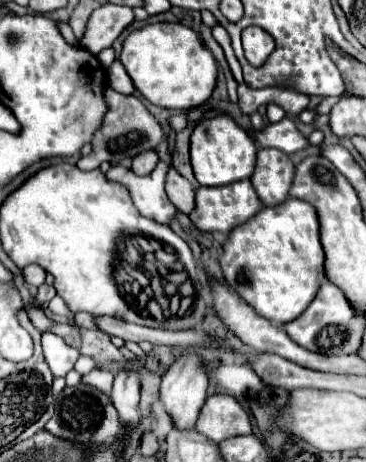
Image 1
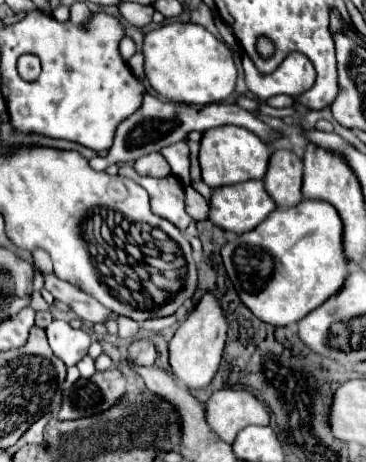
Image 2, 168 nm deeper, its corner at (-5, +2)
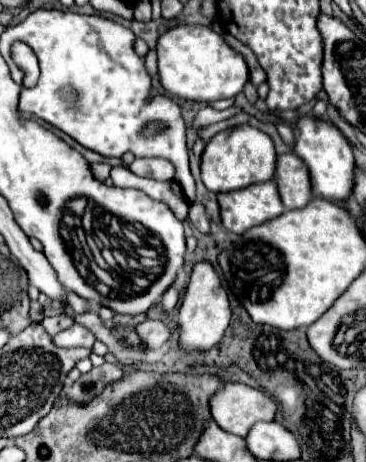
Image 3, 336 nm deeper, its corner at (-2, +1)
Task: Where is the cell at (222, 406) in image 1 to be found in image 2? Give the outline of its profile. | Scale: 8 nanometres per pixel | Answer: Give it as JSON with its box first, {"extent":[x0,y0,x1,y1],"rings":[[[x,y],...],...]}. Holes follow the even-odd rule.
{"extent":[206,389,270,443],"rings":[[[222,389],[214,391],[206,401],[206,417],[218,437],[232,443],[236,435],[248,425],[268,425],[270,413],[250,391]]]}

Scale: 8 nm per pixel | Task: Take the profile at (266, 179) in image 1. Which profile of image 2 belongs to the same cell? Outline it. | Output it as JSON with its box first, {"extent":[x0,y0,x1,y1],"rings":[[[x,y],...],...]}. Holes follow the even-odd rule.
{"extent":[264,151,302,207],"rings":[[[274,151],[264,185],[278,207],[298,205],[302,201],[302,159],[292,151]]]}

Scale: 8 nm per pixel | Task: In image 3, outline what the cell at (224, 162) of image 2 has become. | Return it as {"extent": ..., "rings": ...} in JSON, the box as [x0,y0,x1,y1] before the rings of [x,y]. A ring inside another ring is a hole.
{"extent":[201,126,275,192],"rings":[[[237,126],[215,134],[203,150],[201,156],[201,180],[211,192],[231,192],[237,188],[247,188],[255,182],[271,180],[275,174],[275,148],[271,138],[253,128]]]}

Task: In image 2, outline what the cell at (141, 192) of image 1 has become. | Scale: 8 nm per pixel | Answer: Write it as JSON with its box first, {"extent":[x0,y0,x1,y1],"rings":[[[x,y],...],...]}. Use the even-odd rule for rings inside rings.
{"extent":[120,165,192,231],"rings":[[[120,165],[120,175],[136,181],[138,185],[142,185],[148,191],[150,205],[156,215],[166,217],[180,231],[186,231],[186,227],[192,219],[184,211],[184,185],[178,177],[174,177],[174,175],[166,177],[166,179],[140,177],[132,165]]]}

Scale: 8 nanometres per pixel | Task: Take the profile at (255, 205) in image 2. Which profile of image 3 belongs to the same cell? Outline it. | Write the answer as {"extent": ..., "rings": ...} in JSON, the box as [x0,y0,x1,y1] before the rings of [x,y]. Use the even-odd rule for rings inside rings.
{"extent":[217,180,285,234],"rings":[[[273,180],[233,192],[219,192],[217,202],[221,208],[221,224],[233,234],[243,234],[285,212]]]}

